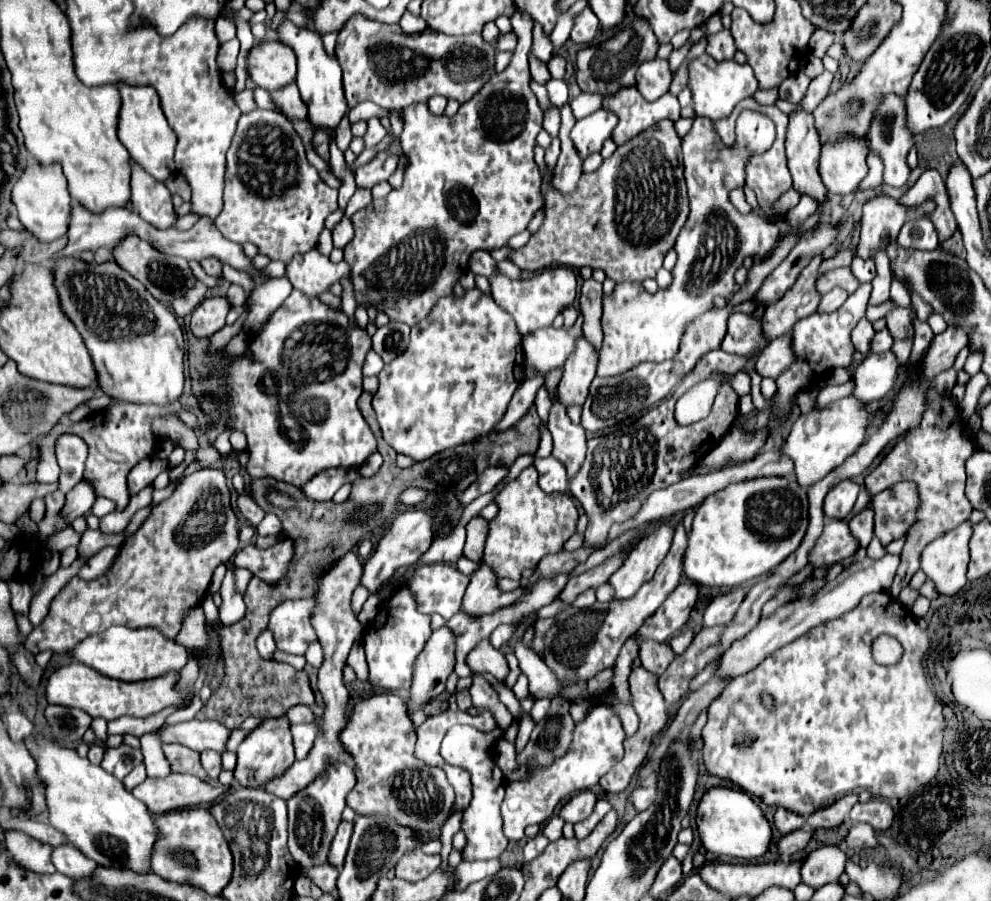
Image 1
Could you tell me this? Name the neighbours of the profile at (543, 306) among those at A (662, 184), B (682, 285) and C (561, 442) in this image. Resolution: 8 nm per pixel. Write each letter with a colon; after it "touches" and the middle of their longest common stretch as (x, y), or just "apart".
A: touches (551, 266)
B: apart
C: apart

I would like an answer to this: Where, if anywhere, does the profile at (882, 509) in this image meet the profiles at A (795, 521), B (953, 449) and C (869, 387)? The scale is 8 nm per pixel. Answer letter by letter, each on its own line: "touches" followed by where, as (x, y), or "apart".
A: apart
B: touches (918, 494)
C: apart

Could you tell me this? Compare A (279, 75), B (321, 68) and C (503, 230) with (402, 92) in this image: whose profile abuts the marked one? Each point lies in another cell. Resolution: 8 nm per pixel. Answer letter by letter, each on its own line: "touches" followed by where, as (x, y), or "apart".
A: apart
B: touches (342, 82)
C: touches (479, 90)

